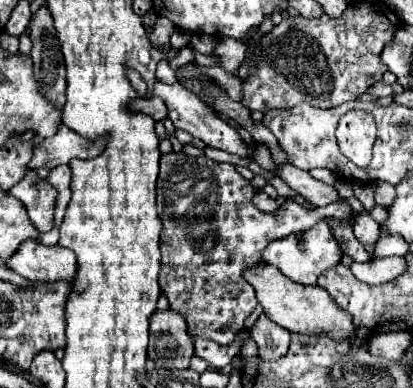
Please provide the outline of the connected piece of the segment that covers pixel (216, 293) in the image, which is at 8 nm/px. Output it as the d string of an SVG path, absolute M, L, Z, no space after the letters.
M185 153L161 155L161 171L157 179L157 211L163 221L163 263L159 273L159 287L161 293L167 297L171 309L185 317L191 335L217 341L219 345L231 345L235 333L243 329L243 321L255 309L255 291L241 277L241 273L245 267L261 263L261 249L265 249L269 241L309 229L328 216L339 219L350 219L352 216L350 204L345 198L341 198L339 205L329 204L313 211L291 201L283 203L275 213L263 213L253 205L253 195L255 189L251 187L251 183L243 179L231 163L217 163L207 157L189 157Z

